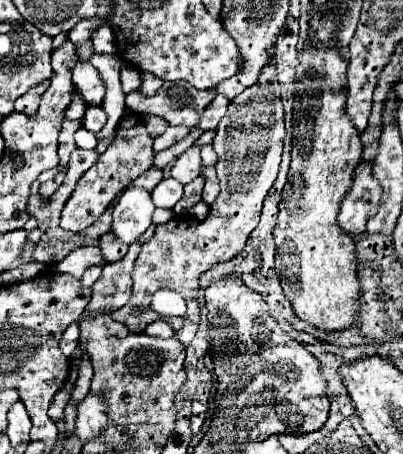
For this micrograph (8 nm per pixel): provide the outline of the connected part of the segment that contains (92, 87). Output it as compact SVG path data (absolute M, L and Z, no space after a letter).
M78 62L74 70L74 86L80 90L88 106L102 106L104 100L104 82L98 70L88 62Z

